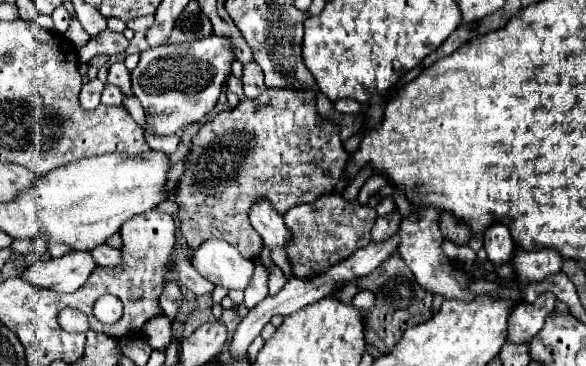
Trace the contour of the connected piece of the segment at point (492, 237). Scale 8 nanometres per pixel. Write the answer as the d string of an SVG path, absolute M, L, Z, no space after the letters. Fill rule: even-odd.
M494 224L484 232L484 250L488 252L488 260L496 266L512 260L516 246L510 240L510 232L504 224Z

